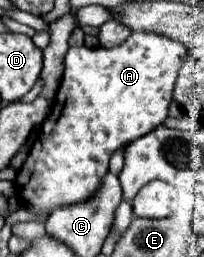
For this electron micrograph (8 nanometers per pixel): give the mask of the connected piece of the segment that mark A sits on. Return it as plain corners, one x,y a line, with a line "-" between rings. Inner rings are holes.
130,33
128,41
124,41
124,45
116,45
114,49
90,49
84,45
70,47
64,57
64,75
52,103
52,113
42,123
42,133
34,141
16,177
16,189
22,203
36,213
48,213
60,205
88,199
106,175
110,155
118,147
142,137
144,133
150,133
164,123
172,103
176,73
180,71
184,57
188,57
188,49
184,49
184,45
178,41
160,37
160,33

